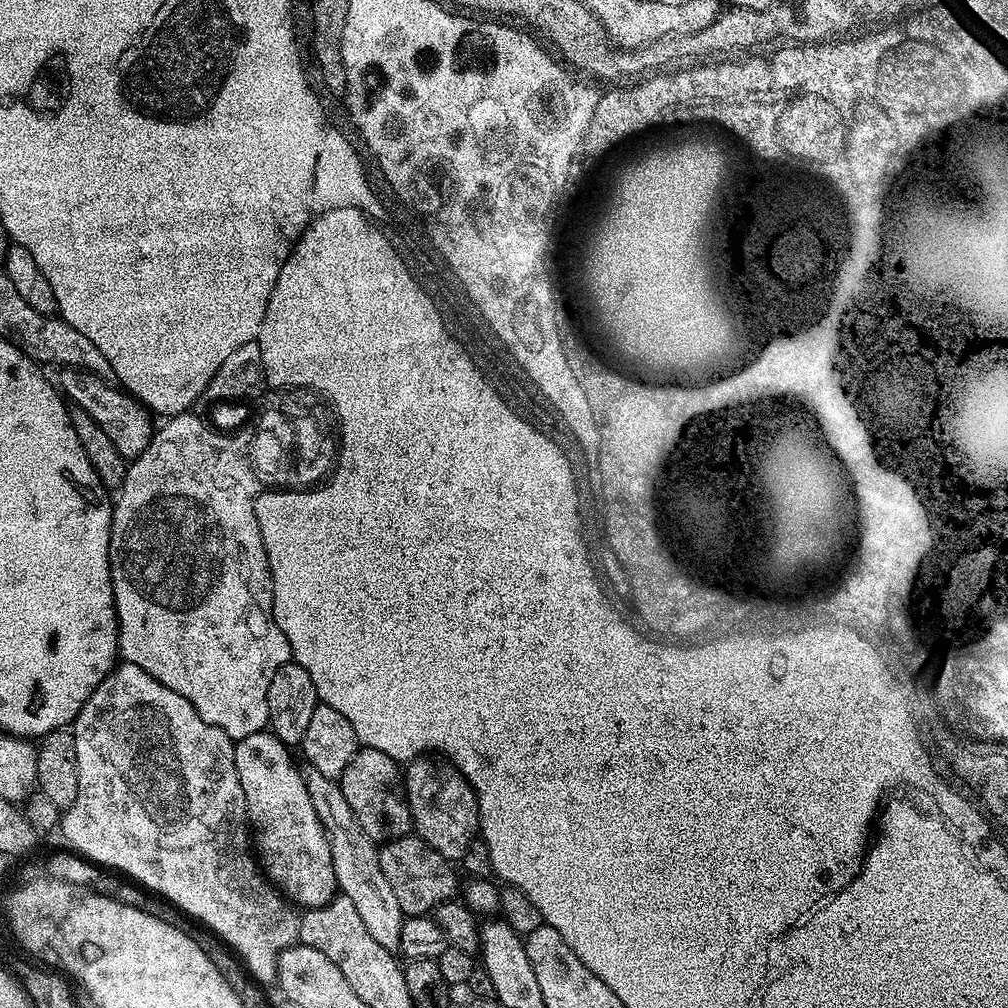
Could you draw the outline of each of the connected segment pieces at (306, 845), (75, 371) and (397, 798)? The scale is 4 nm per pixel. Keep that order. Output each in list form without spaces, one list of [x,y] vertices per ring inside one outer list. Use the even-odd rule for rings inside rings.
[[[271,730],[250,734],[235,741],[235,745],[234,766],[238,766],[238,782],[242,782],[242,794],[246,794],[250,832],[254,837],[254,848],[265,877],[289,901],[297,905],[304,904],[305,909],[326,906],[338,895],[334,862],[330,858],[330,842],[318,814],[314,814],[314,802],[310,802],[303,771],[299,767],[296,769],[296,764],[288,753],[291,752],[289,745],[280,741]]]
[[[65,367],[60,374],[59,391],[75,407],[86,410],[86,414],[90,414],[90,418],[94,418],[94,422],[98,422],[98,426],[102,426],[102,430],[106,430],[106,434],[109,436],[110,442],[114,442],[118,454],[122,454],[126,458],[135,458],[142,454],[142,450],[146,450],[146,446],[152,441],[153,417],[135,396],[128,395],[115,383],[109,382],[94,372],[84,371],[82,368]]]
[[[361,747],[350,766],[346,766],[338,783],[354,818],[358,818],[358,826],[366,830],[370,839],[387,842],[402,838],[413,831],[412,811],[402,783],[402,768],[397,760],[390,758],[390,754]]]

